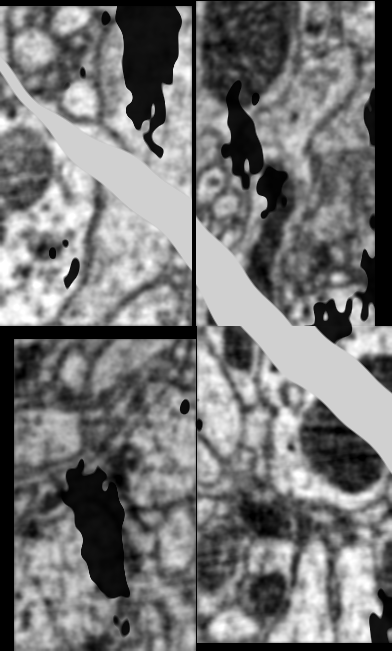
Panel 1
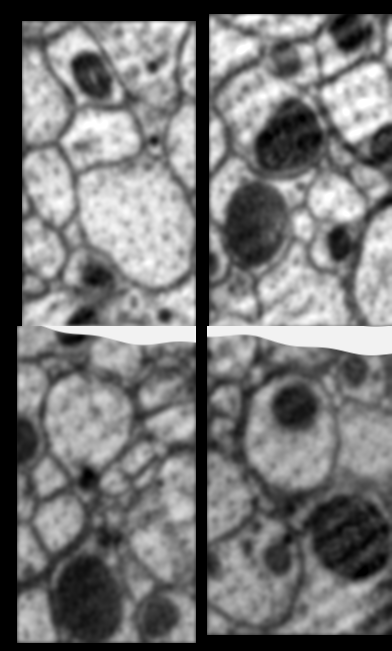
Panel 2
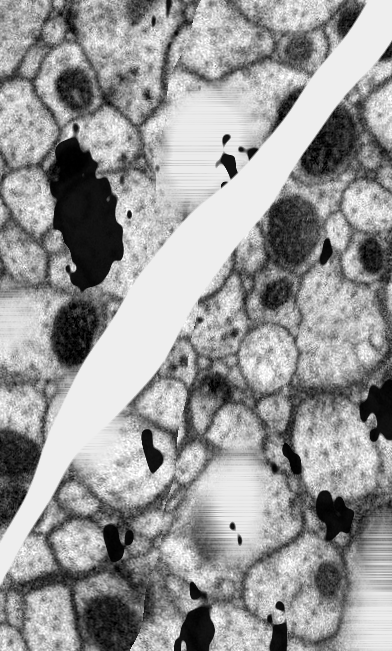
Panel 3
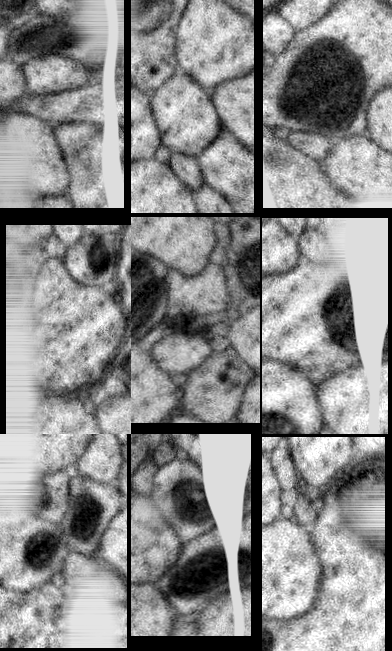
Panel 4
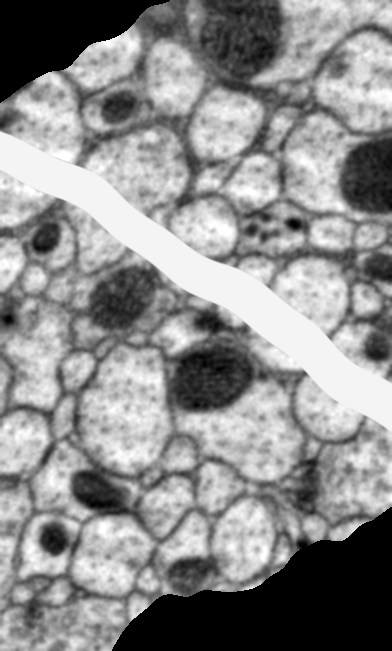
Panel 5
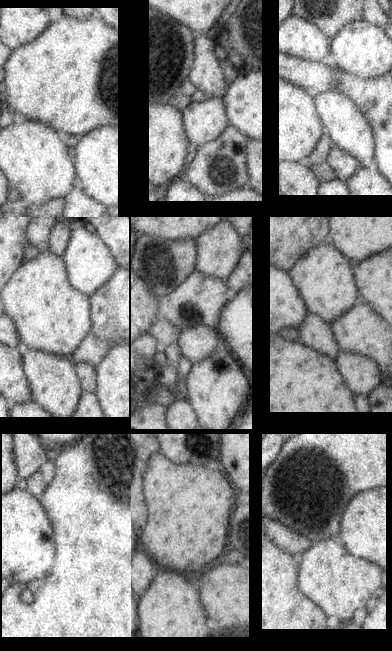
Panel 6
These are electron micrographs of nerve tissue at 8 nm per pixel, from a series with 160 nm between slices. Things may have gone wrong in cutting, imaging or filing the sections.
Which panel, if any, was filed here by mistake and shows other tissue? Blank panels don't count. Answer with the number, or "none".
1

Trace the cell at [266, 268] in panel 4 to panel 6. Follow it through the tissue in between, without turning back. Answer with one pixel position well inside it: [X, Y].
[23, 21]

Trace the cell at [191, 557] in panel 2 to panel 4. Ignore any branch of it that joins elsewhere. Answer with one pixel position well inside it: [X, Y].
[366, 45]

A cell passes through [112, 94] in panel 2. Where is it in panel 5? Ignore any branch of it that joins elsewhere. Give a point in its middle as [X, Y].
[44, 547]

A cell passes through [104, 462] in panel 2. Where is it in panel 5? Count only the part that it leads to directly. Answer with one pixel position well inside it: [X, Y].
[309, 297]

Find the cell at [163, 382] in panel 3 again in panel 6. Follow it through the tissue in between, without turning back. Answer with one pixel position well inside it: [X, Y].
[205, 122]

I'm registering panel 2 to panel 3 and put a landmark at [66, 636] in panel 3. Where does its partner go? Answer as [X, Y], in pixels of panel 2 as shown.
[46, 621]

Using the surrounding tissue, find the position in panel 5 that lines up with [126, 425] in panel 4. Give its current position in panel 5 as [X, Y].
[179, 77]

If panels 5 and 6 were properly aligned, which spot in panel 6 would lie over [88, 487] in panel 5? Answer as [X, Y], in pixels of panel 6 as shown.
[114, 331]

